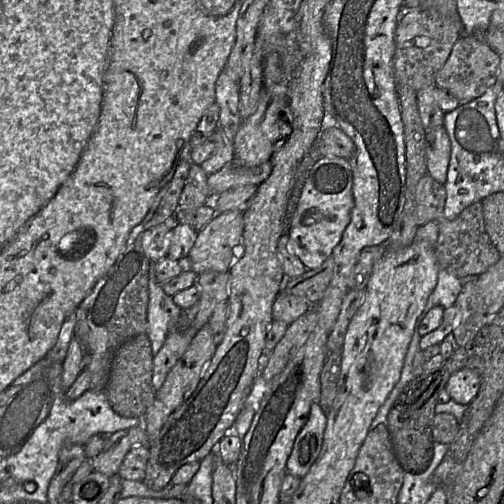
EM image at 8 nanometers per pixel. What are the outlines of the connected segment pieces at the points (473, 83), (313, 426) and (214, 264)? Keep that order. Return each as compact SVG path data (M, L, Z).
M462 35L457 40L444 66L435 77L435 86L450 91L461 104L467 104L486 93L497 81L500 55L487 43L472 35Z
M318 402L311 405L305 425L298 433L286 463L286 472L300 479L305 477L320 455L327 413Z
M227 211L217 215L200 231L191 249L186 268L201 275L207 271L228 272L242 255L244 247L243 212Z

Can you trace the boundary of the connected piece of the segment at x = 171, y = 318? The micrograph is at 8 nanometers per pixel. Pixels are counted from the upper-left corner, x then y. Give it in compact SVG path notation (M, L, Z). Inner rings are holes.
M151 264L149 271L149 302L147 308L146 335L151 342L153 358L162 348L170 325L183 313L173 298L167 295L156 281L155 264Z

